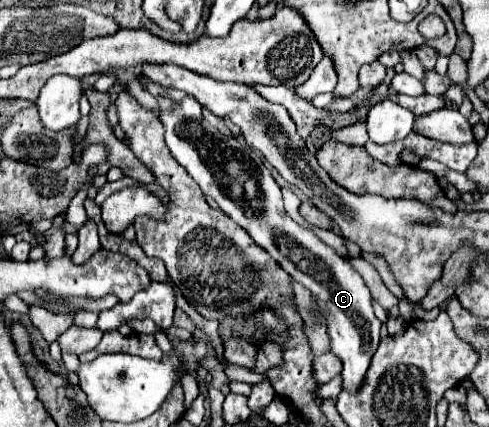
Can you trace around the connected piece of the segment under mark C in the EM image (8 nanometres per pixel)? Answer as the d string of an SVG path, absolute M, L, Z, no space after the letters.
M183 97L173 109L161 111L159 121L165 127L165 141L171 155L187 169L201 191L213 197L225 215L241 225L297 283L311 291L311 297L327 317L331 351L343 361L343 389L355 393L381 339L381 321L373 313L371 293L363 277L351 263L315 237L309 227L301 227L285 213L281 189L261 161L261 155L239 139L225 137L217 127L209 125L201 115L201 105L195 105L193 97Z

